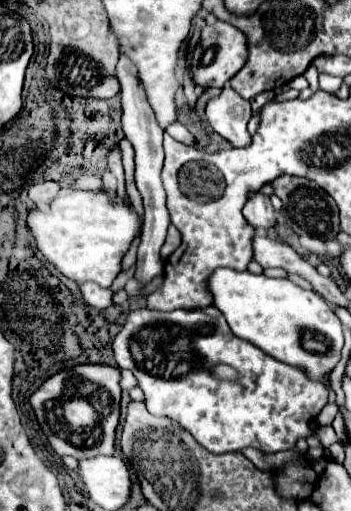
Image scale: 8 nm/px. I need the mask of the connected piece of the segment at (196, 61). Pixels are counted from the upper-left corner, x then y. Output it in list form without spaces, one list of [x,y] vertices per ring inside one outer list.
[[[215,22],[213,26],[205,26],[201,30],[201,38],[197,46],[191,50],[189,72],[197,86],[201,88],[223,88],[247,62],[247,40],[235,26],[227,22]]]

